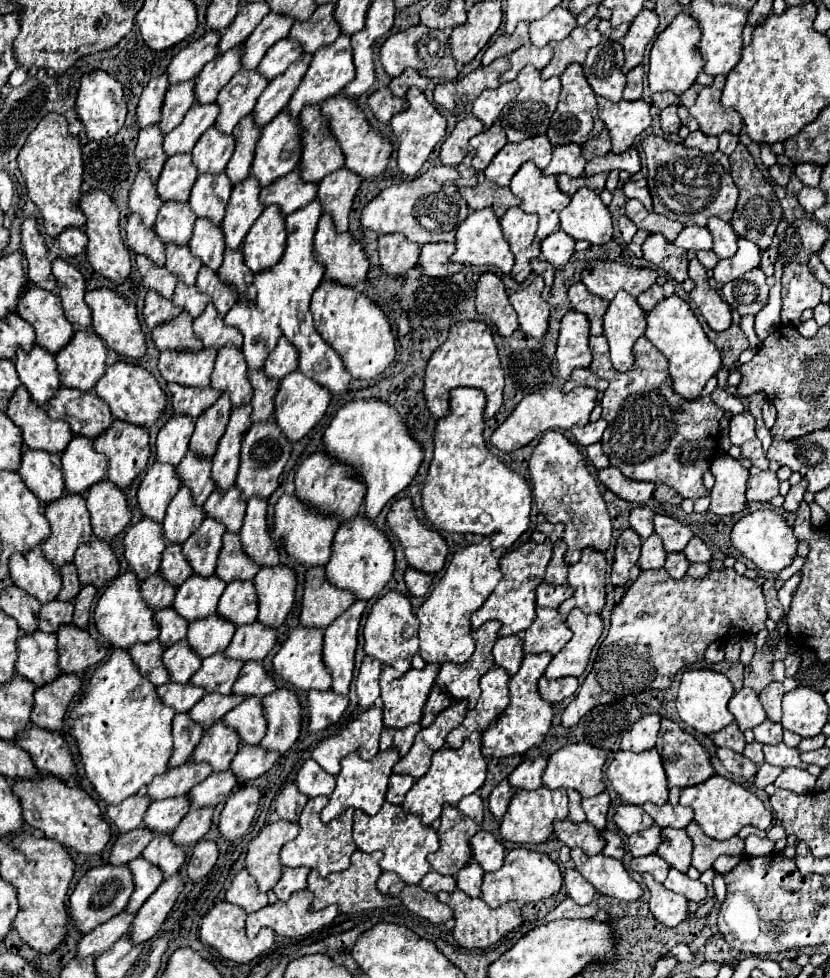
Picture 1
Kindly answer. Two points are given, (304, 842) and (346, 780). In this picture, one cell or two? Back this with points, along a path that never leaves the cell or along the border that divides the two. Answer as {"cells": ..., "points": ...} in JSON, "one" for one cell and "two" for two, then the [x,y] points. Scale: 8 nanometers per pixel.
{"cells":"two","points":[[329,797],[328,805],[320,814],[321,819],[325,823],[330,822],[330,820],[339,816],[348,808],[355,809]]}

